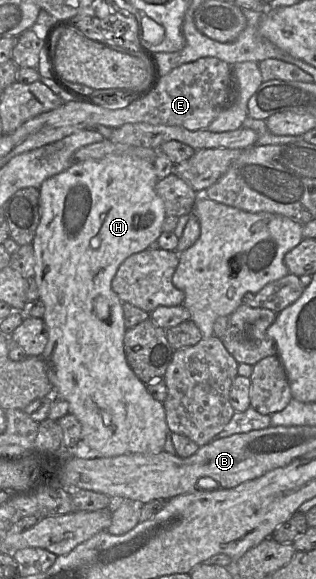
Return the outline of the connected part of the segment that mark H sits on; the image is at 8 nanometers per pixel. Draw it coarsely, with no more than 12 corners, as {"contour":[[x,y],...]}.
{"contour":[[78,161],[32,242],[54,398],[86,458],[158,454],[111,285],[166,218],[153,163]]}

